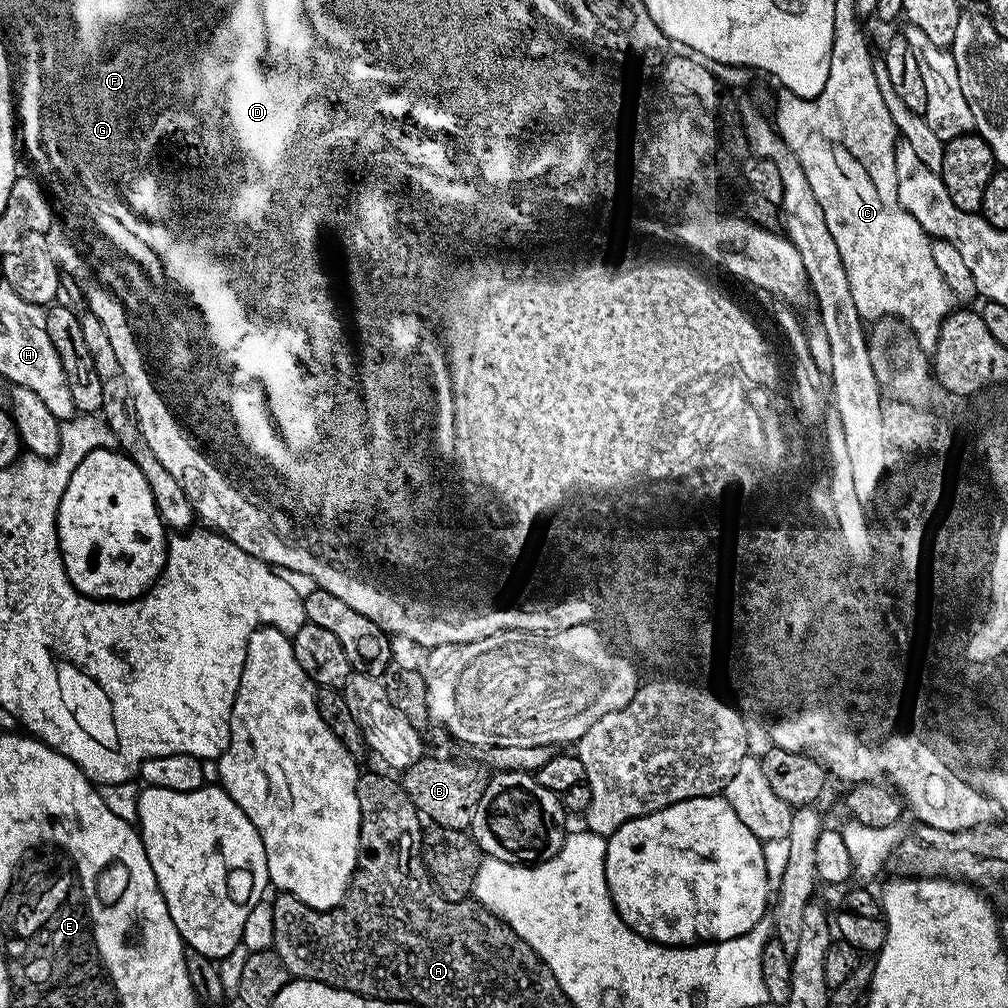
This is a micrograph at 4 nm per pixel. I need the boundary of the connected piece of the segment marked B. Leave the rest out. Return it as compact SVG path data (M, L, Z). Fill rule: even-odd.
M419 760L414 766L403 769L402 783L410 802L414 802L421 817L427 818L432 824L446 826L450 830L471 829L474 818L478 814L478 802L482 802L482 794L486 790L490 779L490 772L483 763L463 764L460 760Z

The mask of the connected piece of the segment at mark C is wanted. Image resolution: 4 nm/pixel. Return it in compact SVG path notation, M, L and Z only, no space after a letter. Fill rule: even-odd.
M874 65L868 68L868 72L852 72L852 68L828 68L826 86L822 94L818 94L813 100L802 98L794 94L789 88L780 88L776 96L776 118L774 114L774 125L777 132L790 146L790 150L797 155L798 162L801 163L802 170L805 171L806 179L810 182L810 189L814 190L814 197L818 198L818 203L822 206L822 211L826 216L826 224L830 234L833 235L834 242L837 243L838 251L841 254L842 262L845 264L846 276L850 282L850 291L854 296L854 303L858 308L858 314L864 322L875 322L883 317L899 317L905 321L909 328L919 330L923 326L924 320L933 320L936 326L943 324L944 319L954 311L954 297L950 286L946 284L942 271L934 264L934 257L931 253L932 240L927 232L922 230L922 226L903 208L898 198L898 174L896 173L896 146L897 141L891 140L891 136L897 135L894 122L890 118L890 110L886 110L886 102L882 102L882 90L878 90L878 82L874 78ZM804 120L808 123L808 128L812 132L861 132L864 136L804 136Z

